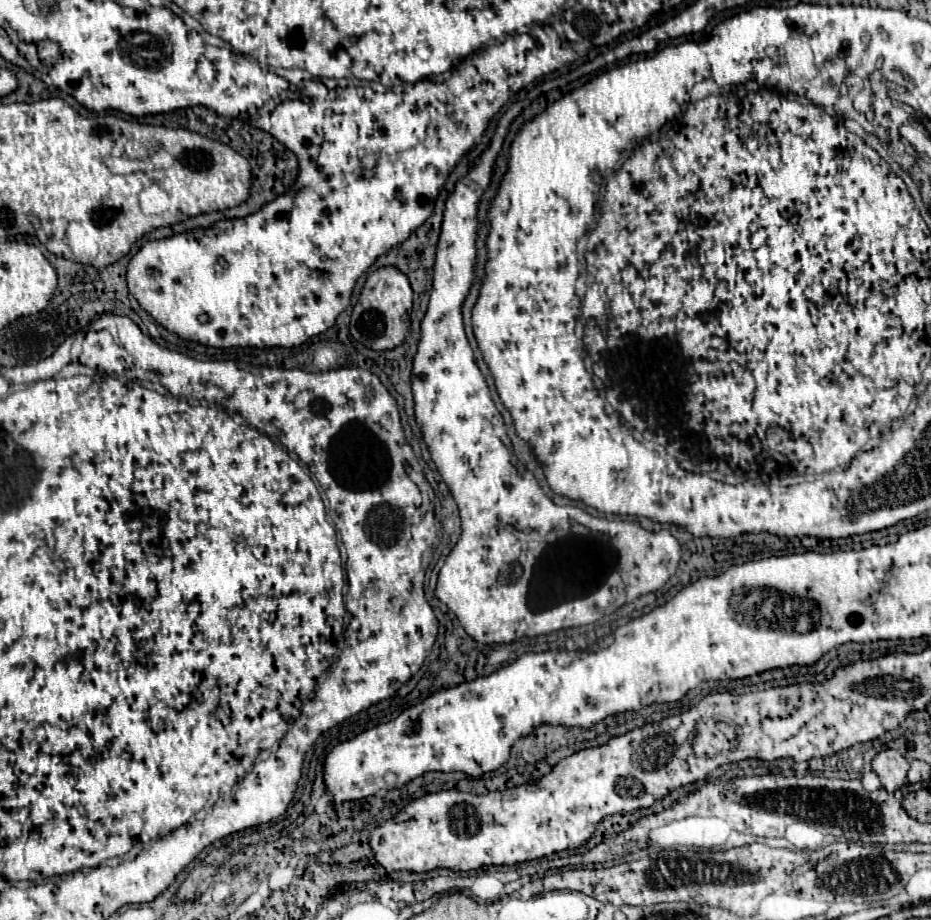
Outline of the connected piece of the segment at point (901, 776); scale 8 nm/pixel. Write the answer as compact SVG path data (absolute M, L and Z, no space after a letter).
M895 749L881 751L873 757L873 771L879 775L881 785L893 793L901 789L907 781L907 771L909 771L909 761Z

